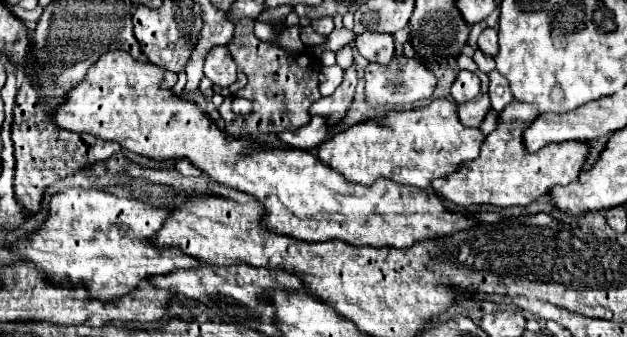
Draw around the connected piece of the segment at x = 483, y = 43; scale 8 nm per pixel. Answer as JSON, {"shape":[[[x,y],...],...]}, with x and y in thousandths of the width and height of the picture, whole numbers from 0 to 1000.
{"shape":[[[775,83],[766,113],[762,113],[762,142],[781,166],[791,160],[791,136],[794,136],[794,113],[791,113],[791,83]]]}

